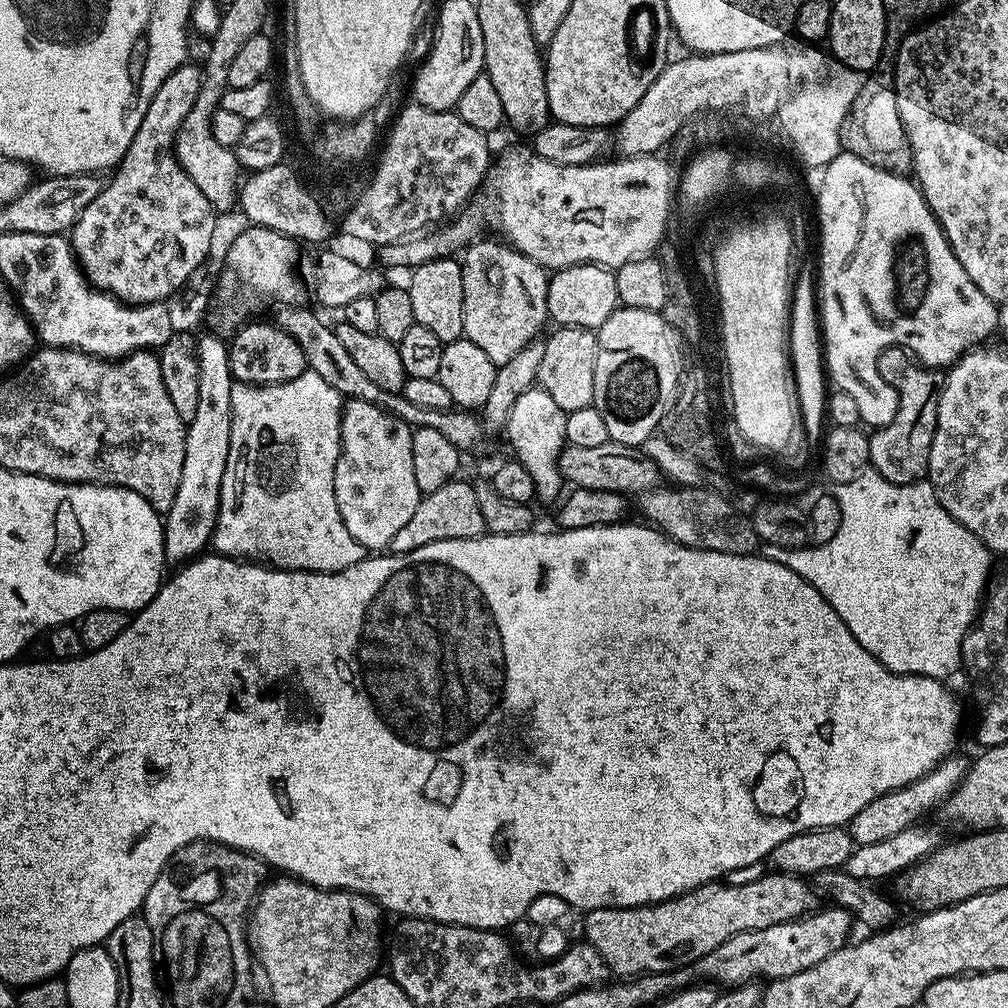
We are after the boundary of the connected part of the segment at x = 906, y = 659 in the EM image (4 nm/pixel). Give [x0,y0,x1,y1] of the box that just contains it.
[763,471,993,682]

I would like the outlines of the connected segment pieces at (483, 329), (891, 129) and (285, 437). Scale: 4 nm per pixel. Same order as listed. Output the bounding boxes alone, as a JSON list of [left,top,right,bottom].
[[462,238,549,366],[841,83,912,174],[210,370,366,572]]

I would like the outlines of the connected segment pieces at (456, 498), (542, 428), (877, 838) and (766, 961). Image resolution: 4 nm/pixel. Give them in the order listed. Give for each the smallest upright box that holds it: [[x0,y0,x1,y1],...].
[[390,478,485,553],[506,386,568,502],[846,754,969,846],[694,906,854,986]]

